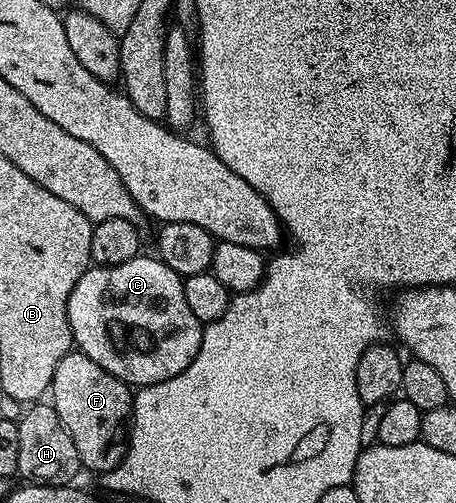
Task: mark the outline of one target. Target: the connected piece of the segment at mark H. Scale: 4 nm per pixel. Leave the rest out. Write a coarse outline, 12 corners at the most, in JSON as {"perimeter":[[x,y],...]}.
{"perimeter":[[53,402],[17,420],[18,475],[64,487],[80,472],[76,445]]}

